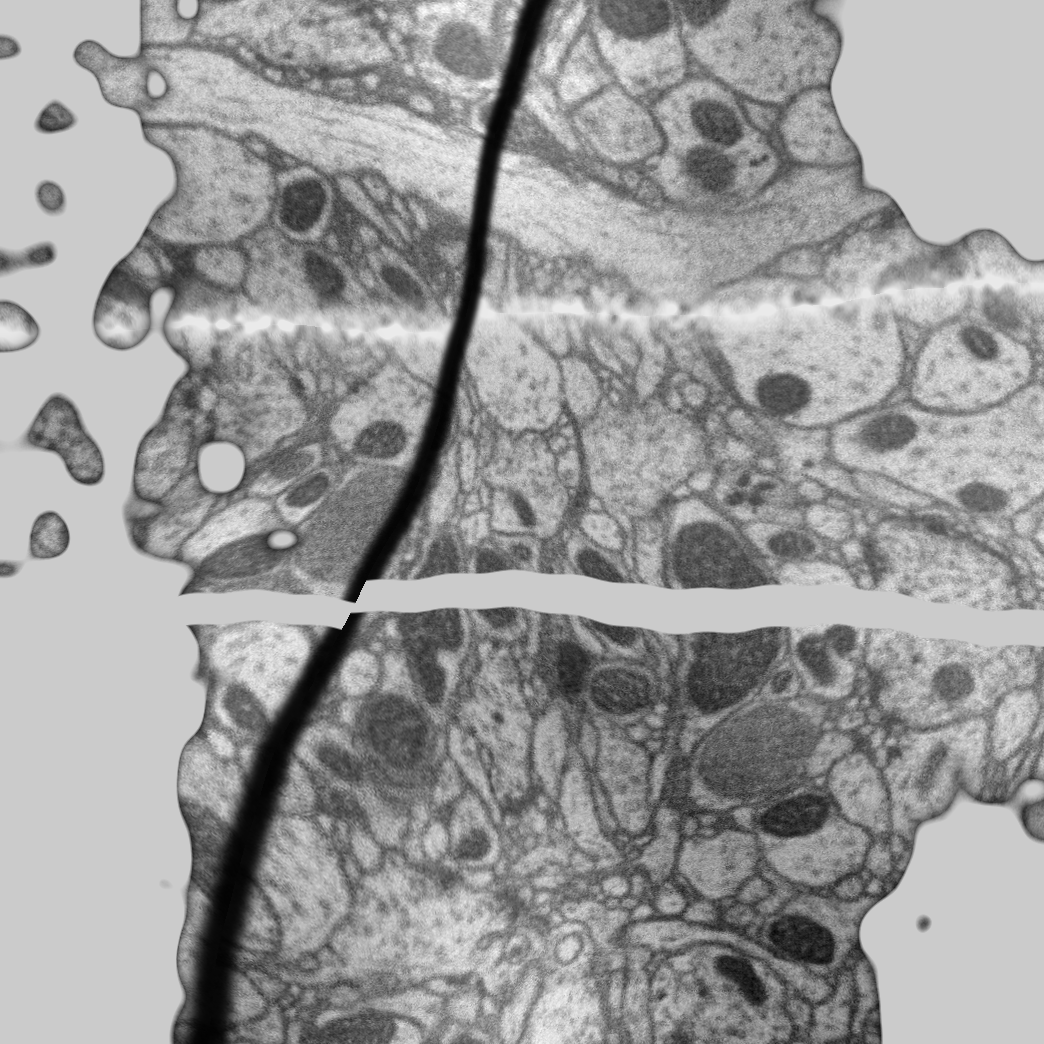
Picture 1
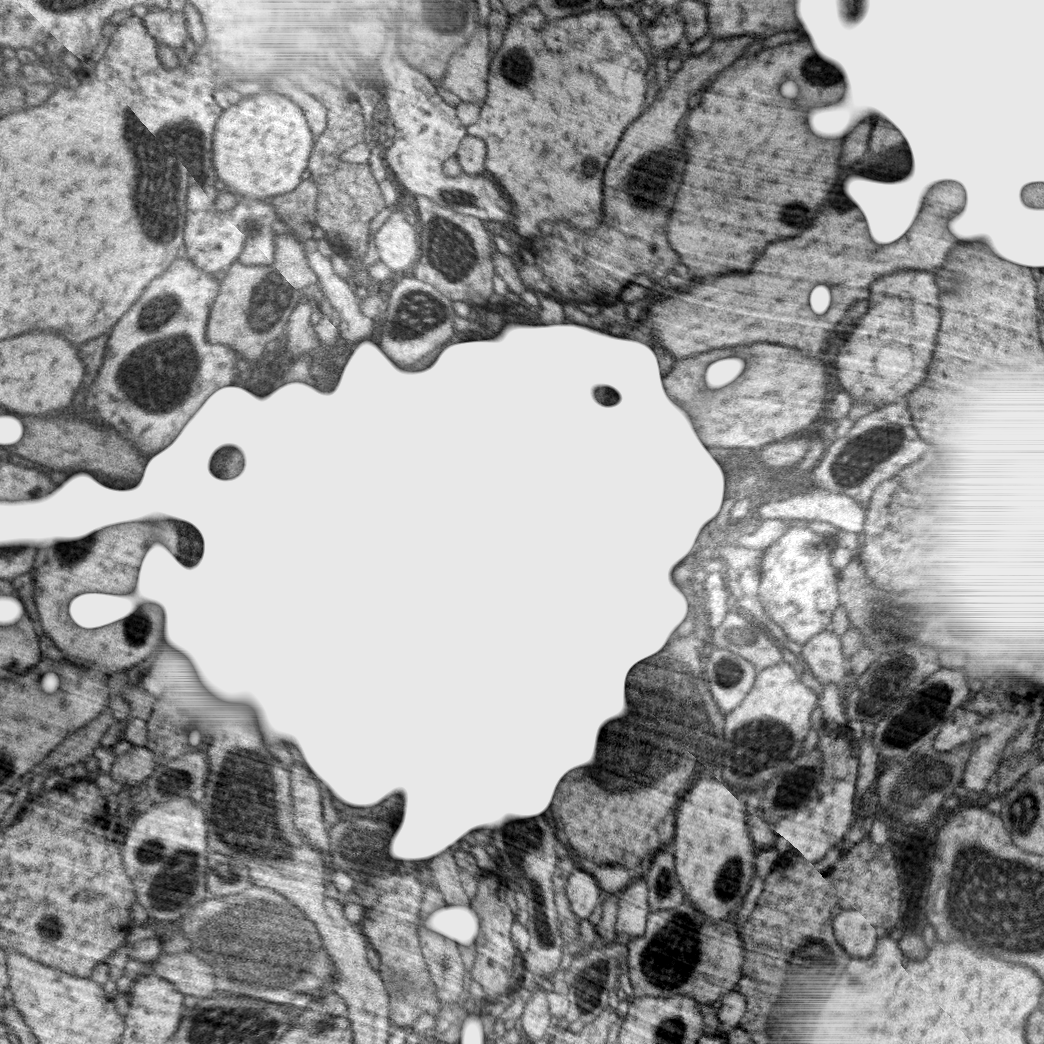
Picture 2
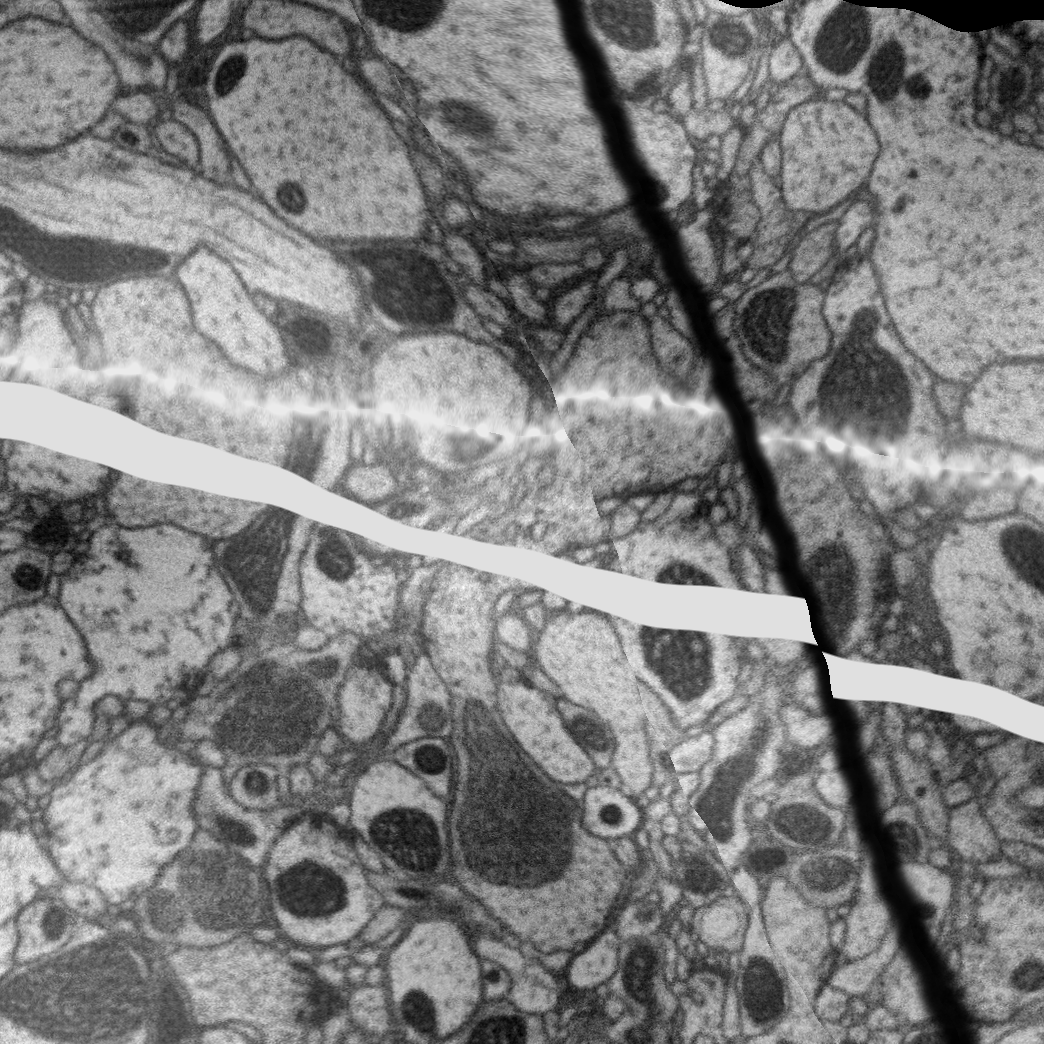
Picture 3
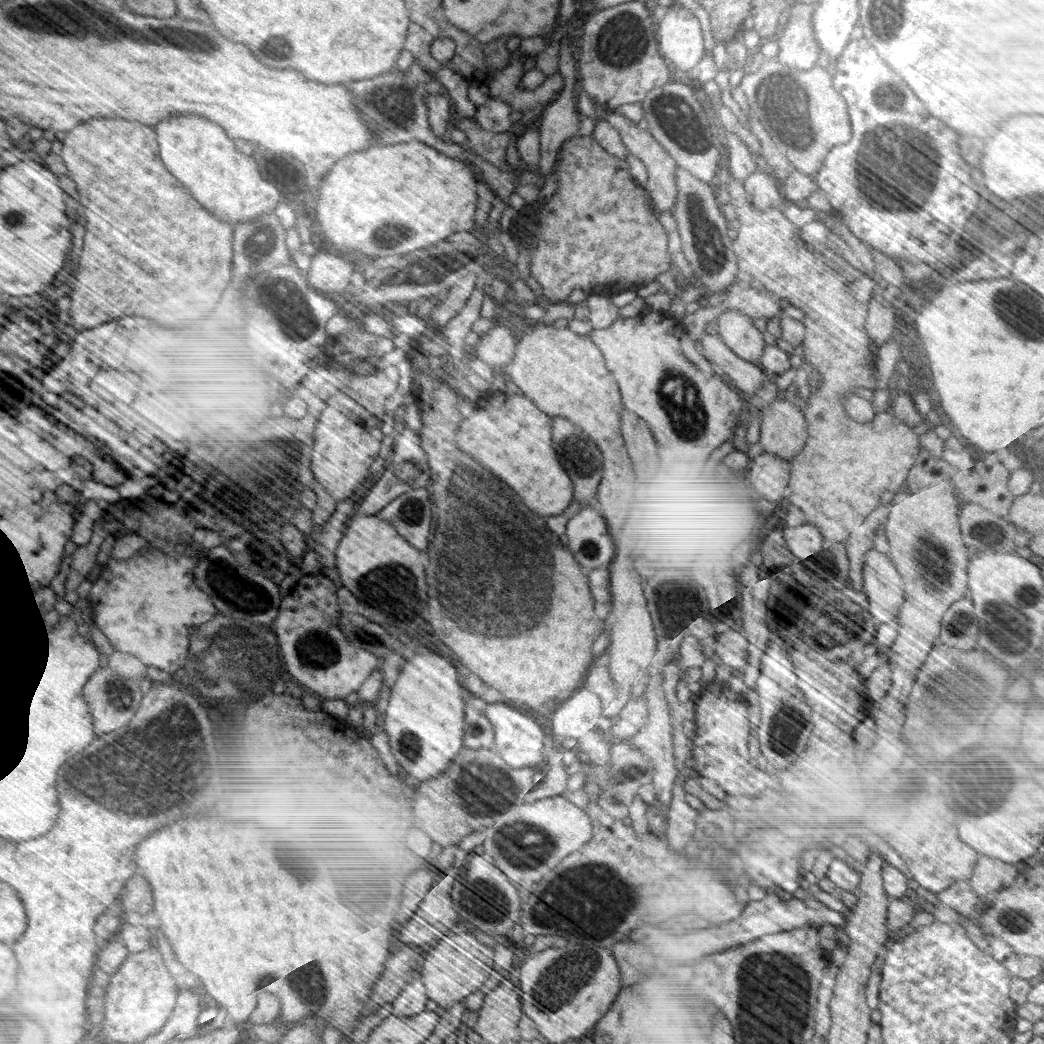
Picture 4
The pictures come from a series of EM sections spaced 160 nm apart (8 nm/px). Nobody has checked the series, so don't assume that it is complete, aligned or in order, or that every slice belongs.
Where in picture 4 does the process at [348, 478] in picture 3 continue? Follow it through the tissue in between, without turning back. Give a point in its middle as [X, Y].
[328, 272]

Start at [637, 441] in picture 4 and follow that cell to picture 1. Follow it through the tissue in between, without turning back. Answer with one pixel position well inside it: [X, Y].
[398, 278]

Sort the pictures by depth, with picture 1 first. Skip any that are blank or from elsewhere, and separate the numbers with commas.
1, 2, 4, 3

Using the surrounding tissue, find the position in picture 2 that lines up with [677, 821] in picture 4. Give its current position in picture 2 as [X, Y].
[540, 1032]

